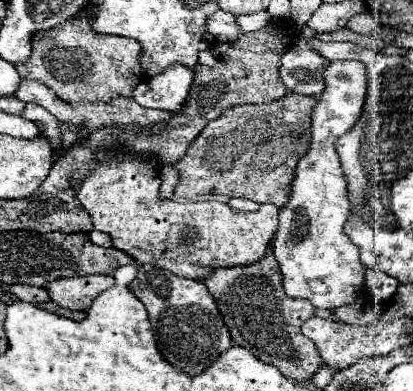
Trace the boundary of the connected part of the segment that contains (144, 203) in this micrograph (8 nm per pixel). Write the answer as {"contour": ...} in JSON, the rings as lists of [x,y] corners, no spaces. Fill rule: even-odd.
{"contour":[[[146,159],[144,163],[138,163],[138,161],[108,161],[108,163],[96,163],[94,165],[94,171],[90,177],[86,177],[86,181],[82,183],[82,187],[78,189],[78,199],[82,203],[82,207],[92,215],[92,223],[94,223],[94,229],[98,231],[104,231],[112,237],[112,245],[124,253],[128,253],[132,259],[136,259],[138,263],[148,263],[148,265],[160,265],[160,267],[166,267],[170,269],[174,275],[180,275],[180,277],[186,277],[186,279],[196,279],[196,281],[204,281],[206,277],[210,277],[218,267],[244,267],[244,265],[254,265],[262,259],[262,255],[266,255],[268,251],[268,245],[270,241],[274,239],[276,235],[276,227],[278,227],[278,207],[276,205],[260,205],[258,211],[234,211],[230,205],[222,203],[222,201],[204,201],[204,203],[176,203],[172,199],[162,199],[160,197],[160,177],[158,177],[158,167],[154,163],[154,159]]]}

